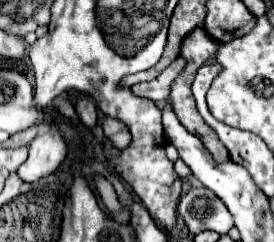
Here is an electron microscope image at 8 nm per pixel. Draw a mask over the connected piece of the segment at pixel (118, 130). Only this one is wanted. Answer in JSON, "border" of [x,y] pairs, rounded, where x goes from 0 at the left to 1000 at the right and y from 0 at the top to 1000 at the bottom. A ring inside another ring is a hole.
{"border":[[[387,479],[372,496],[372,529],[380,529],[380,554],[387,570],[438,620],[453,620],[467,595],[474,595],[474,545],[467,545],[467,521],[423,488],[401,488]]]}

